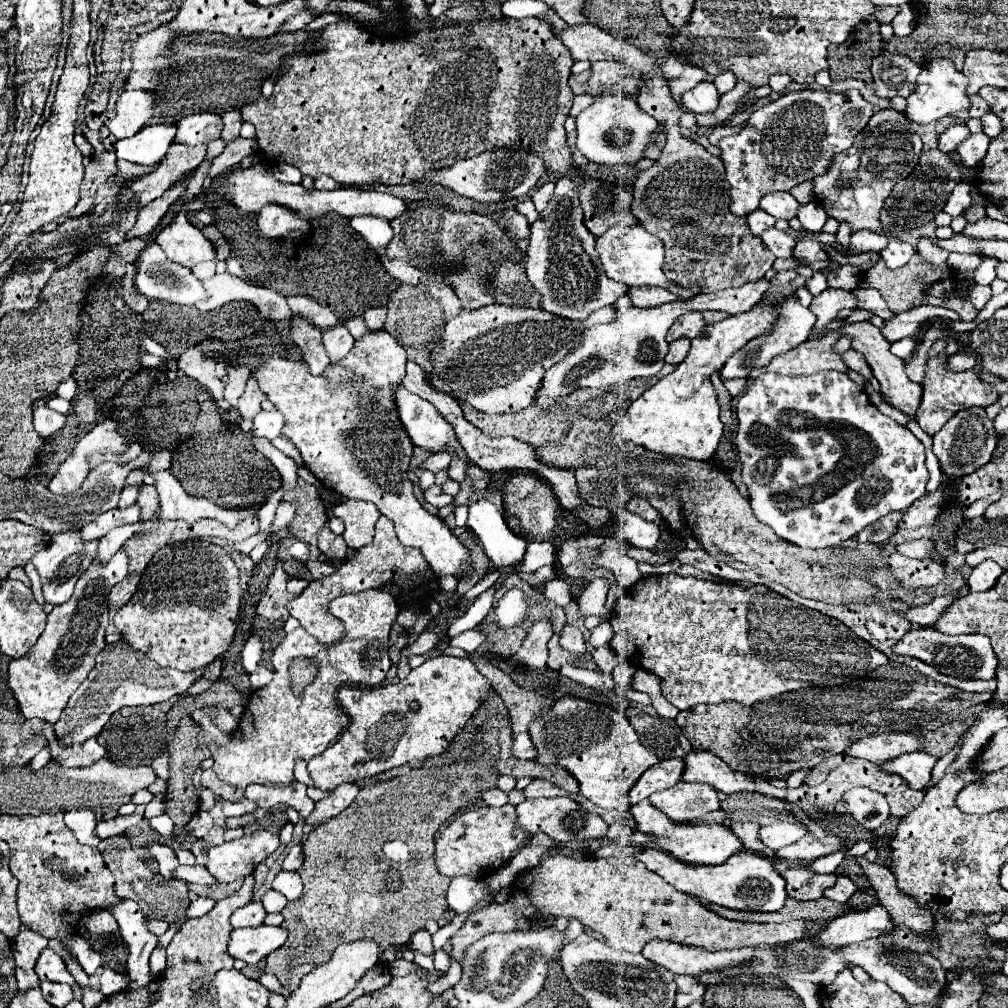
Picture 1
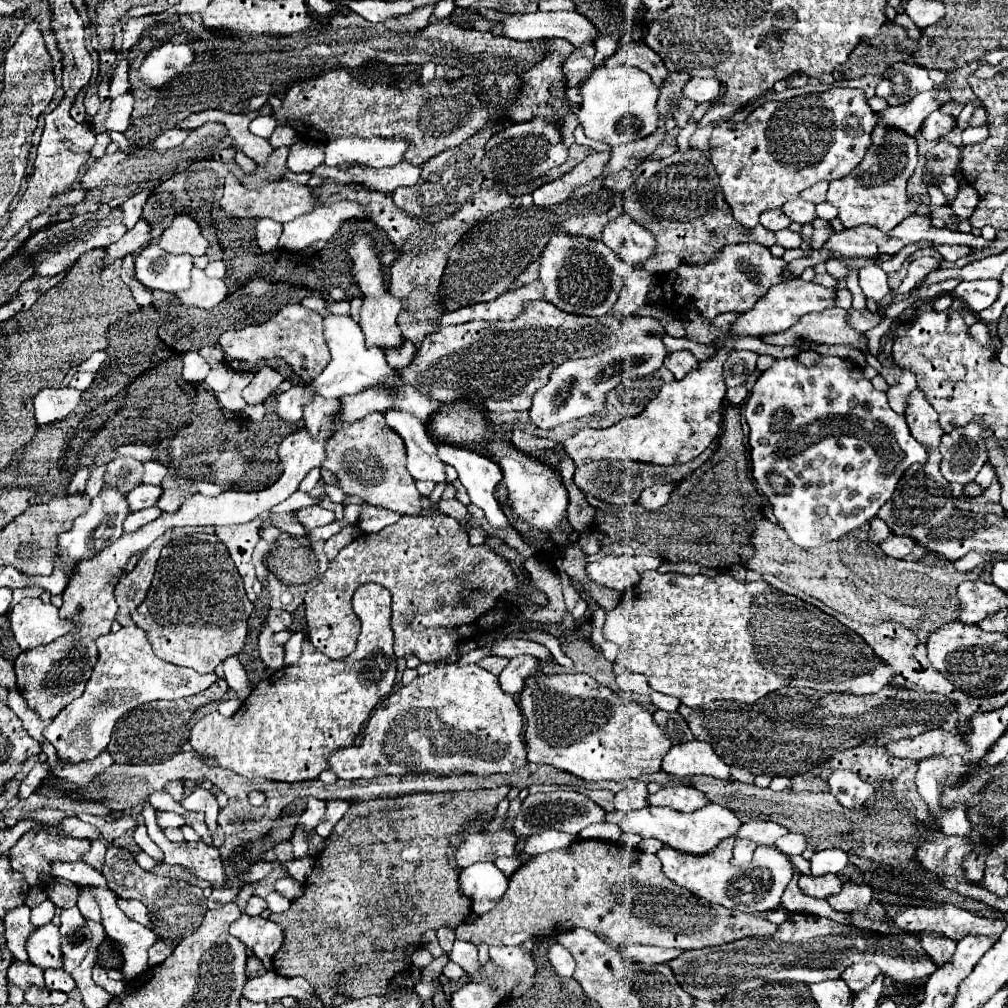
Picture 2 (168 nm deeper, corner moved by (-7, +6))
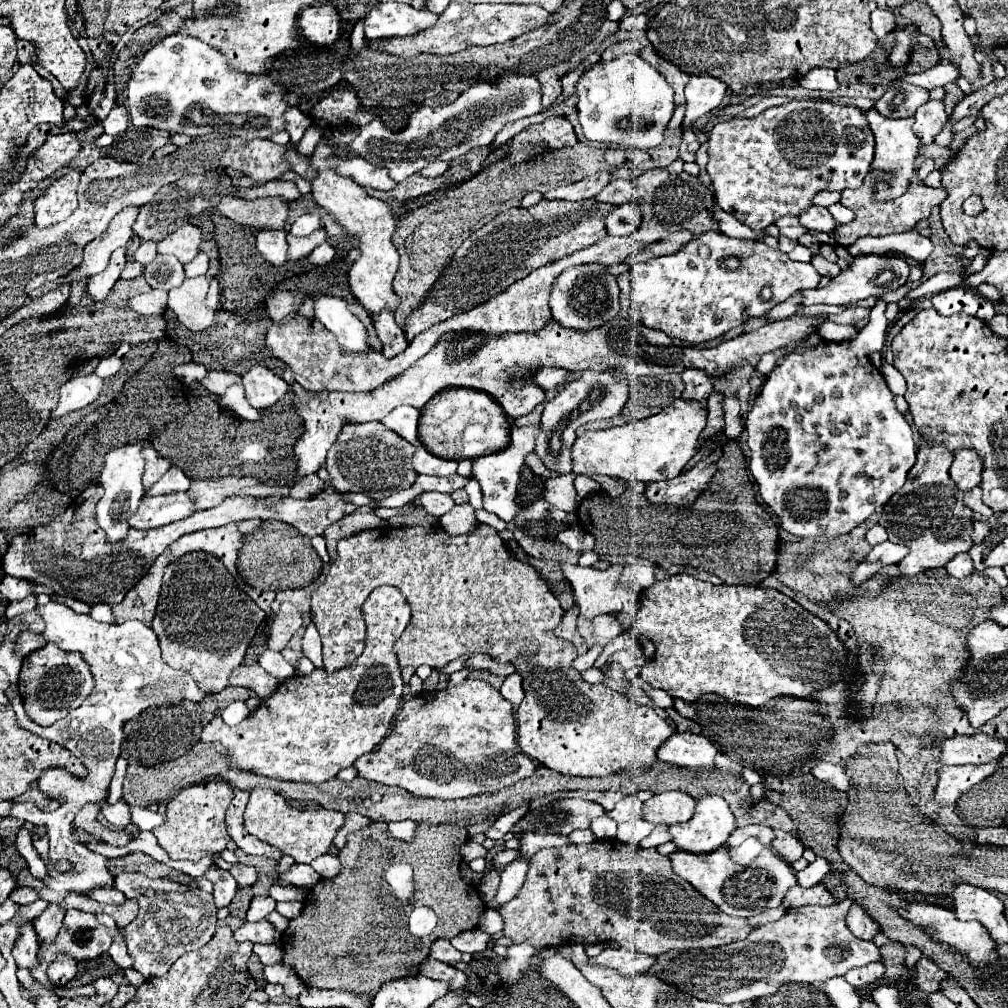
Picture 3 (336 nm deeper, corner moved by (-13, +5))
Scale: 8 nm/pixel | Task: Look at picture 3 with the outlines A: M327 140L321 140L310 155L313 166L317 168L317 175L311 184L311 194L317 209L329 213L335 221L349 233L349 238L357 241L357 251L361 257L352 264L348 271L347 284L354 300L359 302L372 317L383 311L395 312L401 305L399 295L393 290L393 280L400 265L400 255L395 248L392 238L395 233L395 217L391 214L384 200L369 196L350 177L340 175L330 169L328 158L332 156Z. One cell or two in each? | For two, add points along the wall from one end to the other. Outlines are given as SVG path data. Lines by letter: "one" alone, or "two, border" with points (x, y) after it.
A: one

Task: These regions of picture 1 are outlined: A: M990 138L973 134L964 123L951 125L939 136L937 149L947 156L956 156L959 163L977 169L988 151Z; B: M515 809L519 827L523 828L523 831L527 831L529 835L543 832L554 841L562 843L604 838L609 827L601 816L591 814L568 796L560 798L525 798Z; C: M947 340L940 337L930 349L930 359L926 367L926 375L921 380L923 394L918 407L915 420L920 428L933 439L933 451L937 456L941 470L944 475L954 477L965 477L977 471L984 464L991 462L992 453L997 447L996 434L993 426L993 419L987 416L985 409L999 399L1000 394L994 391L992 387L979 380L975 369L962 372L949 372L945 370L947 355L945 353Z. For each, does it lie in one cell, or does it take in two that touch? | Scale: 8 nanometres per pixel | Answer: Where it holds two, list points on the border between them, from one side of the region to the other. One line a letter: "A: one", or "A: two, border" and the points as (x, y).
A: two, border (972, 133), (958, 145), (955, 150), (956, 155)
B: one
C: two, border (984, 409), (981, 406), (962, 408), (932, 436)

